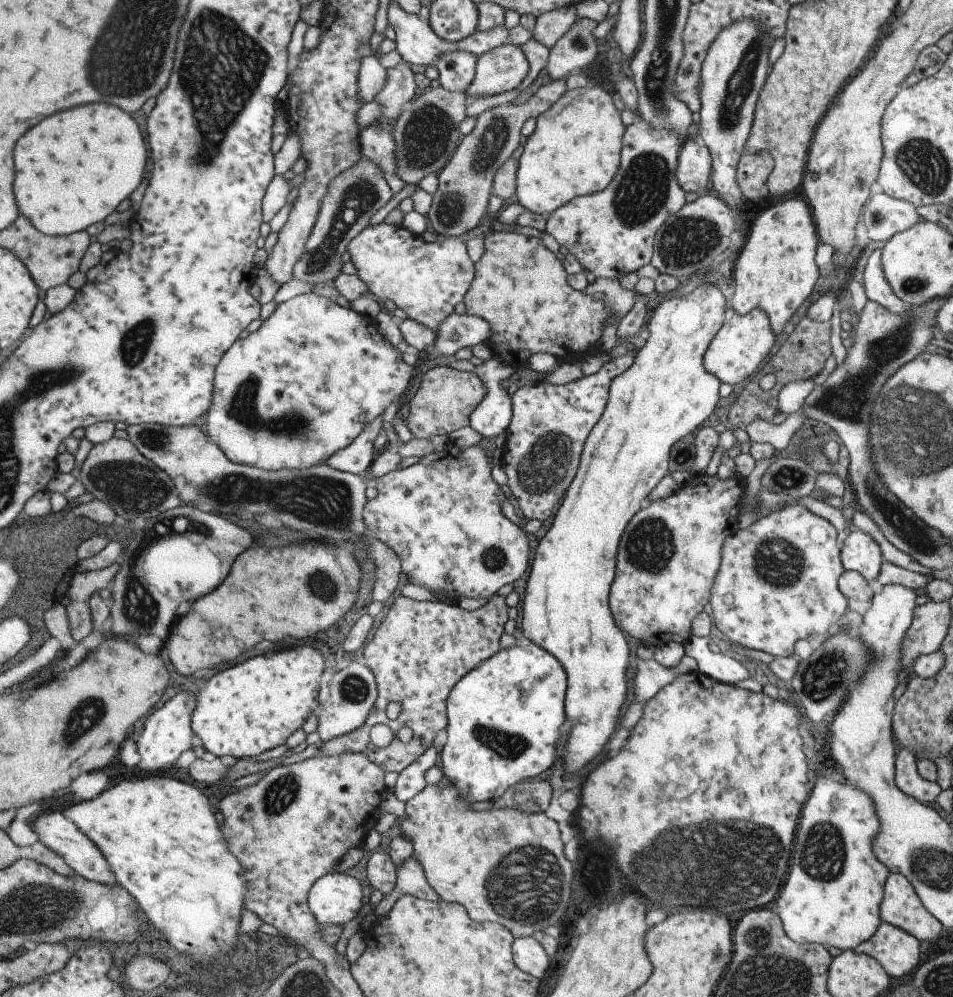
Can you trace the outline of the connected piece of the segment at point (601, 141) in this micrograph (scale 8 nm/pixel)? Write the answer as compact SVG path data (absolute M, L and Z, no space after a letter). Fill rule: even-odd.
M587 84L585 88L567 90L567 92L555 102L555 106L553 106L551 110L547 110L547 112L539 118L539 126L537 126L535 134L527 140L525 152L523 152L521 160L519 160L519 162L521 162L521 166L519 166L519 186L517 186L517 198L519 198L519 202L521 202L527 210L531 210L531 212L535 212L535 214L541 214L543 218L549 218L549 216L553 216L563 204L567 204L569 200L579 198L579 196L591 196L591 194L597 194L597 192L605 190L607 184L613 180L613 176L615 176L619 164L621 164L621 140L623 140L623 132L625 132L627 126L623 126L619 114L621 114L621 112L615 110L615 106L613 106L613 102L611 102L611 96L609 96L603 88L599 88L599 86Z

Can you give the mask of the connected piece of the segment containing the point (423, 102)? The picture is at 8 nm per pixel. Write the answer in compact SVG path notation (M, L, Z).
M443 86L435 90L425 90L413 102L409 102L395 126L399 174L403 182L417 186L427 174L435 172L439 176L447 168L447 164L463 144L461 124L469 116L469 102L469 94L451 92Z

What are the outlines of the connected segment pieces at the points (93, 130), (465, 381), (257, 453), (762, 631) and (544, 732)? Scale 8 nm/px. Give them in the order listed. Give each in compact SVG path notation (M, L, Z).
M97 102L57 112L31 128L15 148L19 210L47 236L63 238L87 232L139 188L145 178L147 154L139 124L113 104Z
M451 366L431 368L421 380L421 388L411 400L411 410L407 418L407 428L415 438L431 438L431 436L447 436L459 428L471 426L471 416L487 398L487 384L481 376L465 374L463 370L455 370Z
M317 294L295 296L293 300L279 304L277 310L269 316L267 322L261 324L257 332L249 334L247 338L241 338L227 352L227 356L223 356L223 362L219 364L217 376L215 376L215 402L211 404L211 410L207 414L205 430L209 432L213 442L219 444L225 450L225 454L237 464L263 468L267 472L309 470L313 466L325 464L325 460L333 458L333 454L337 454L339 450L349 448L359 438L359 434L365 430L365 426L369 426L369 422L375 422L385 412L391 412L393 408L397 408L403 402L403 394L407 392L411 378L413 378L413 366L407 360L403 360L403 352L399 352L393 344L389 344L389 340L385 340L385 336L377 328L375 318L359 314L347 306L341 306L339 302L331 302Z
M785 506L777 512L769 512L765 516L761 516L757 522L753 522L749 528L743 528L743 530L737 530L733 536L725 538L723 544L721 544L721 564L719 564L719 570L715 574L715 582L713 582L713 588L711 588L711 596L709 596L709 606L711 606L711 620L713 620L713 626L723 634L727 636L731 642L735 644L741 644L745 648L753 648L753 650L761 650L761 652L767 652L771 656L777 656L777 658L791 658L793 656L793 644L797 640L813 640L815 636L827 636L831 632L833 626L837 626L837 620L843 612L849 614L847 610L847 598L843 596L843 592L839 590L839 576L845 572L843 570L843 564L841 564L841 550L837 548L837 530L831 522L827 522L825 518L813 514L811 510L807 510L805 506Z
M537 644L511 646L495 654L471 674L467 674L459 686L451 692L449 700L449 728L447 744L441 752L443 776L461 792L467 804L473 802L497 802L513 786L523 780L537 778L555 764L555 746L559 740L559 728L565 720L563 714L565 672L553 654L545 652Z

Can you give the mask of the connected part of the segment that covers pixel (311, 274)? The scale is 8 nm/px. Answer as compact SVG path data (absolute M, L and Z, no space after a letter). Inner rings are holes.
M363 160L341 174L333 184L331 192L323 202L323 212L319 216L319 222L315 226L315 232L311 234L311 240L307 242L307 252L295 266L295 278L309 282L309 284L333 284L333 280L343 270L343 256L349 250L349 244L367 230L371 218L389 204L389 200L395 196L393 188L389 186L385 174L381 172L379 164L373 164L373 160Z

